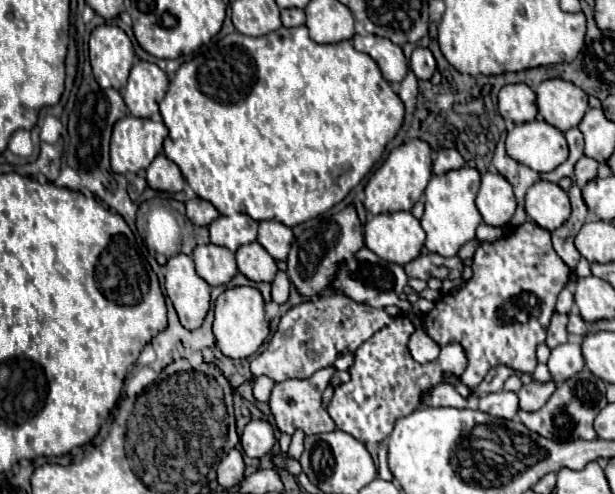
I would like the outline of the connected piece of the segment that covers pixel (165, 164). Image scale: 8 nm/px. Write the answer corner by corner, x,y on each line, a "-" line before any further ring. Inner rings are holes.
160,153
148,167
146,171
146,181
152,189
156,191
164,191
164,193
178,193
184,189
186,181
178,169
178,165
174,165
170,159
166,159
164,153

